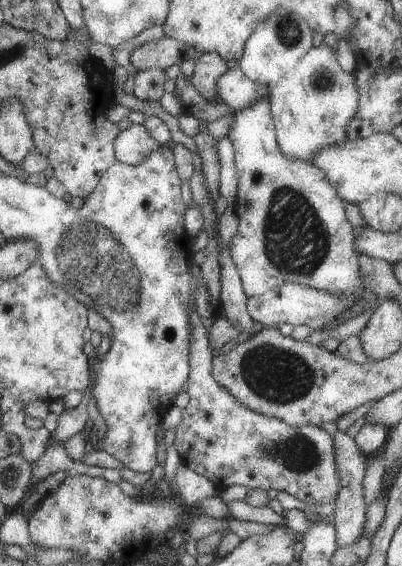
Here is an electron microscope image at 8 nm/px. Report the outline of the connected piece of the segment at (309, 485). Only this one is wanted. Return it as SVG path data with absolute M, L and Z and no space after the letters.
M194 300L188 302L188 328L192 328L186 380L189 400L181 408L181 420L172 443L180 463L209 480L218 491L238 484L272 495L282 490L308 506L335 500L339 488L338 471L334 443L327 431L316 425L292 426L279 418L262 416L244 408L211 375L212 351Z

